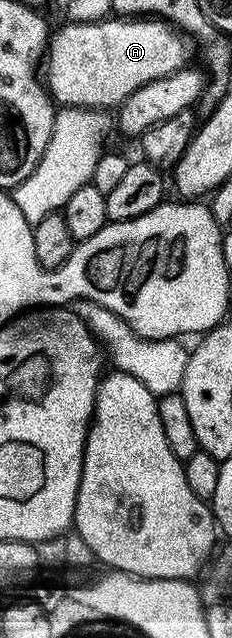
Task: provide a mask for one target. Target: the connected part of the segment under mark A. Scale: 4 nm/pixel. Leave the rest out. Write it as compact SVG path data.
M110 16L99 22L65 24L49 39L47 65L43 70L47 88L54 103L62 107L120 107L139 88L166 78L186 65L184 40L164 20L138 21L133 16Z

